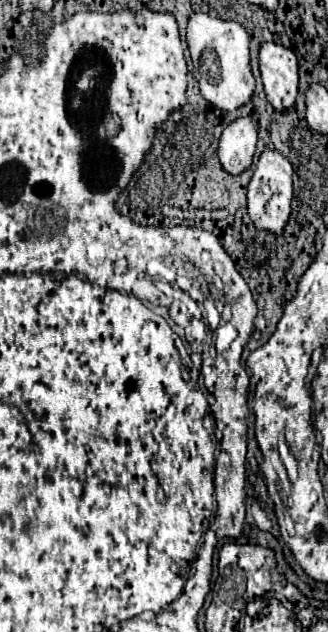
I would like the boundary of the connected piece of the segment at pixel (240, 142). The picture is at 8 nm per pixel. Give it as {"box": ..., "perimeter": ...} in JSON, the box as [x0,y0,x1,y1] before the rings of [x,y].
{"box":[218,116,258,176],"perimeter":[[[252,116],[238,118],[224,128],[218,146],[218,158],[228,174],[238,176],[252,164],[256,150],[256,136],[258,128]]]}

